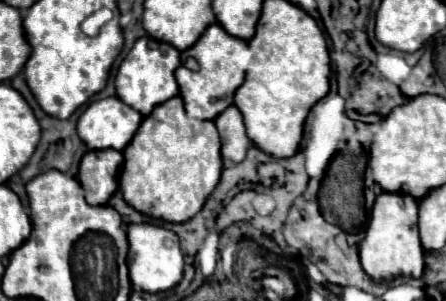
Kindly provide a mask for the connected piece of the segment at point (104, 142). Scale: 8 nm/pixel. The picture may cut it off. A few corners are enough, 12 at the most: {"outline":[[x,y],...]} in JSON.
{"outline":[[117,96],[87,106],[77,134],[91,150],[123,150],[143,116]]}

